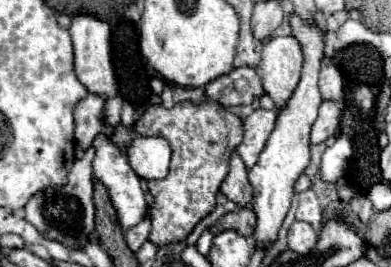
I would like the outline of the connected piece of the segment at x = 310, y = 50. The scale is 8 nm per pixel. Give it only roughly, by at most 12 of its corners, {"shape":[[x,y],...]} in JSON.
{"shape":[[290,18],[298,88],[250,168],[256,248],[270,248],[310,164],[324,34]]}

